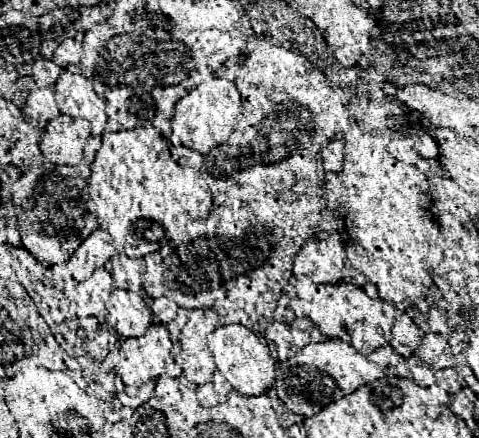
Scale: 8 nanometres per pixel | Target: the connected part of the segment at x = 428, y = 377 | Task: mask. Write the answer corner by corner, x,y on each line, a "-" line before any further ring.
413,353
413,355
407,359
407,363
409,363
409,369
411,369
411,373
413,373
413,383
415,383
415,385
429,387
429,385
435,383
433,369
429,369
429,367
421,361
421,357
417,357
417,353

